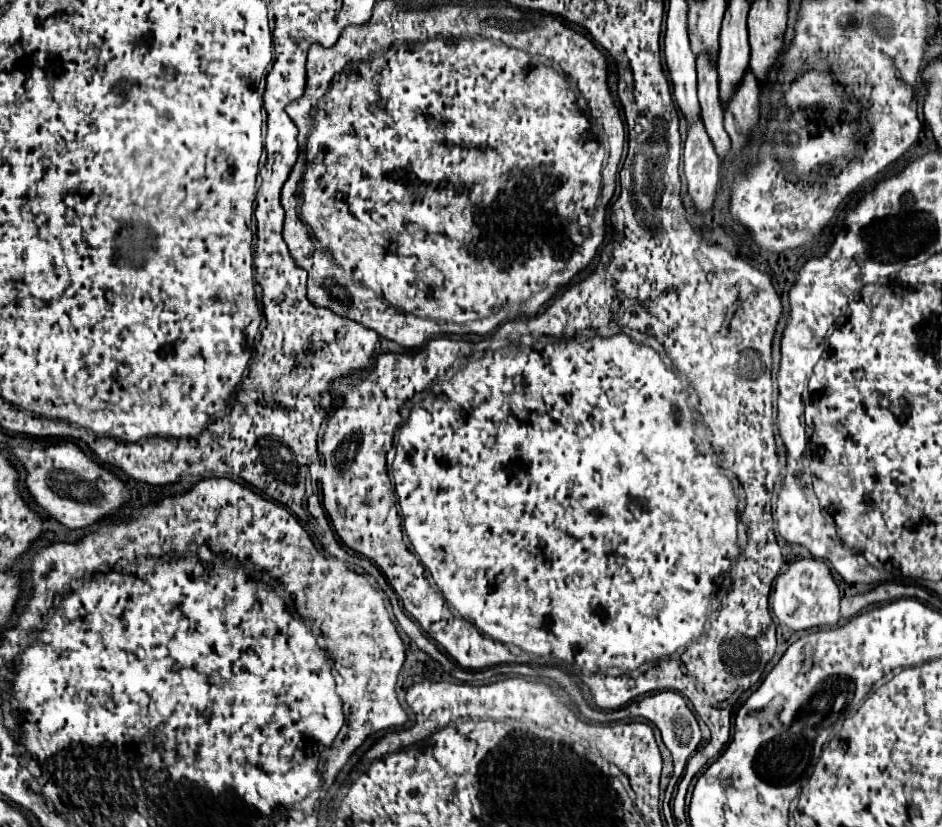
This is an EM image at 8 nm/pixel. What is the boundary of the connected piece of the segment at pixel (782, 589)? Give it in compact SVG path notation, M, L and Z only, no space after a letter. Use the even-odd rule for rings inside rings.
M800 558L794 560L786 572L776 578L772 594L774 616L792 630L808 630L840 620L840 590L824 560Z

